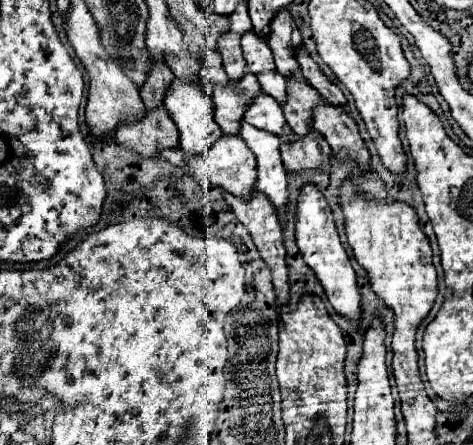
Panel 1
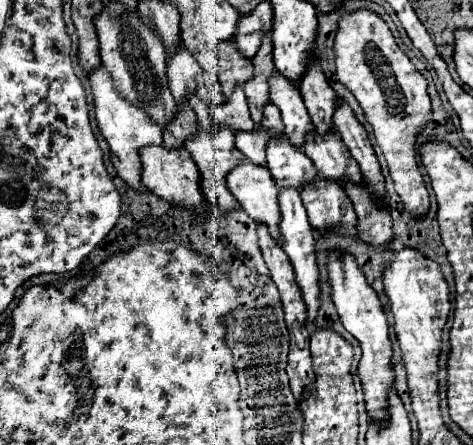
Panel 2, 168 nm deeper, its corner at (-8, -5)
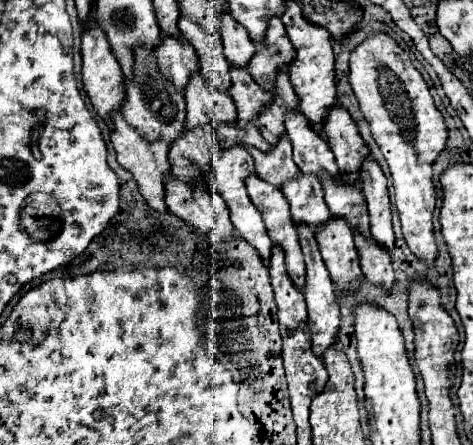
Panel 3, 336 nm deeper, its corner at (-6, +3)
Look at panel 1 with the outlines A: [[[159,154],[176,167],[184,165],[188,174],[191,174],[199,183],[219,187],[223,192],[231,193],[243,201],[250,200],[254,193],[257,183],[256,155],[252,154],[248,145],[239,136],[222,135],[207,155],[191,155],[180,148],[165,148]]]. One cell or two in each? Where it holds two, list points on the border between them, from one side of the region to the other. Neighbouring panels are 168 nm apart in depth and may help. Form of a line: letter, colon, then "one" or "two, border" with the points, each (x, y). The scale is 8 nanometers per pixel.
A: one

